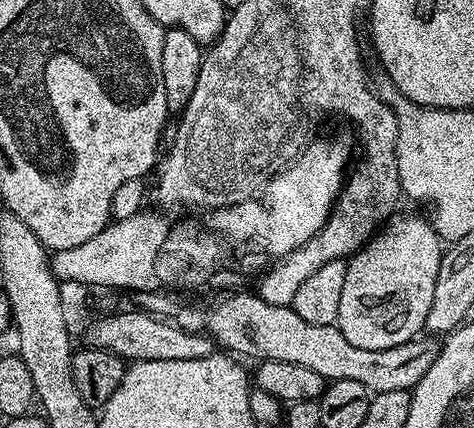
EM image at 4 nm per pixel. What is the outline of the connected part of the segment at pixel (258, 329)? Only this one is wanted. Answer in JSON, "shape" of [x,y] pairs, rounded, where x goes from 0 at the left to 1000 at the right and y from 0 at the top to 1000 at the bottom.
{"shape":[[[481,675],[447,708],[384,708],[369,685],[297,682],[291,715],[319,736],[371,755],[392,776],[426,773],[445,785],[464,813],[498,832],[523,829],[536,843],[618,843],[618,853],[646,853],[660,871],[677,871],[688,890],[755,890],[791,923],[831,914],[867,914],[905,871],[914,843],[926,832],[928,794],[918,787],[878,787],[861,801],[821,815],[757,815],[730,797],[707,759],[660,759],[622,729],[614,713],[568,713],[536,678]]]}

